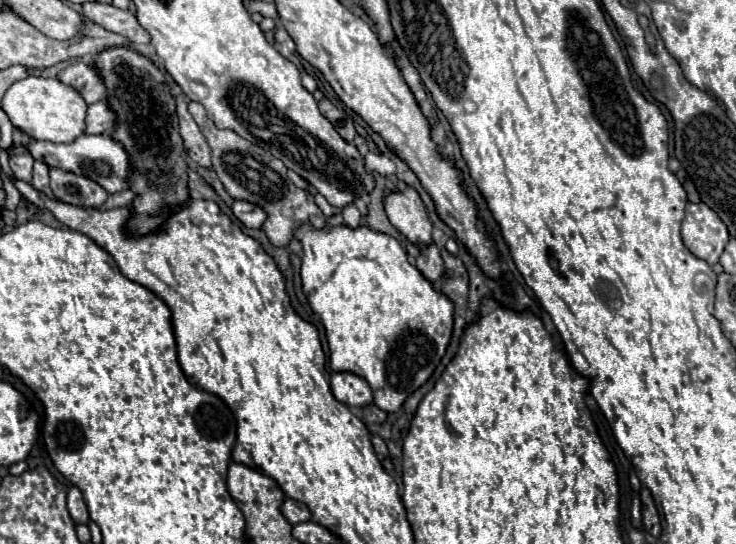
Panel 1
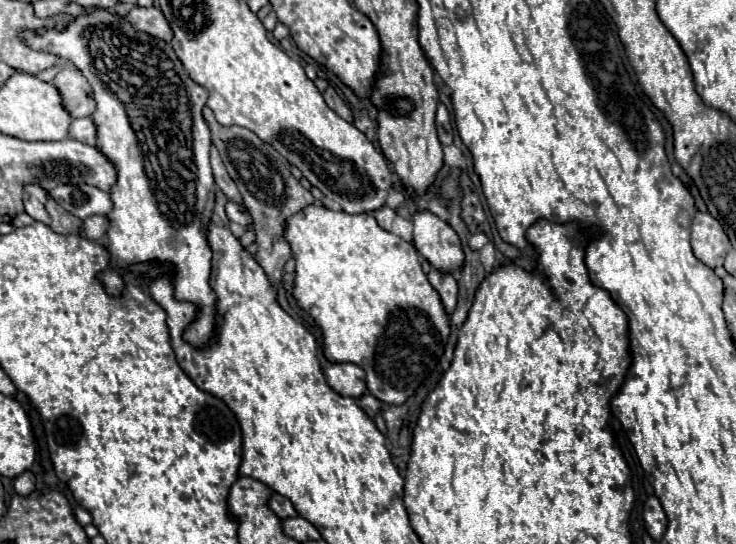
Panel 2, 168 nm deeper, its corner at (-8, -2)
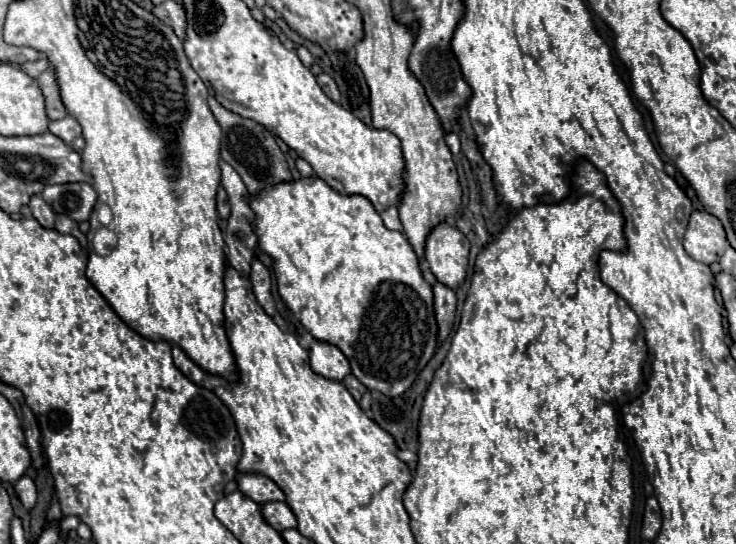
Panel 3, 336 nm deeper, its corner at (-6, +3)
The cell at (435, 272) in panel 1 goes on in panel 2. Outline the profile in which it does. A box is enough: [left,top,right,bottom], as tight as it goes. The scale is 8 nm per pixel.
[427,269,457,315]

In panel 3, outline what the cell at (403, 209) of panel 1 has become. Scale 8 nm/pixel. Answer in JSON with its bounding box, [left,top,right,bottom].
[425,222,469,290]

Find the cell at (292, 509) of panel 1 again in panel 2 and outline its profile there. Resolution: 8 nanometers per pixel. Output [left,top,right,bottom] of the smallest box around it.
[269,493,299,519]

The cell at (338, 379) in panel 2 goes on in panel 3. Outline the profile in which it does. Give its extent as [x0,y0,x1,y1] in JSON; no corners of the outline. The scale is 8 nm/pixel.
[309,340,351,380]

